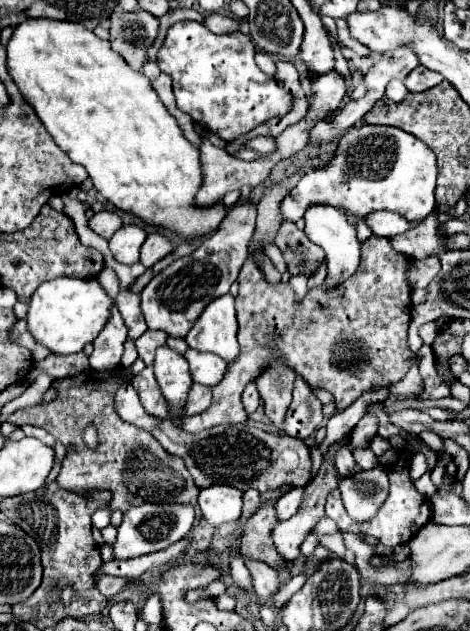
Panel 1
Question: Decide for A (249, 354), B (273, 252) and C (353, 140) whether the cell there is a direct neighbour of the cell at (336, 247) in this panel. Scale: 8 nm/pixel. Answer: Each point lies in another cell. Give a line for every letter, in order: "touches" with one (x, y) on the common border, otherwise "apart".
A: touches (352, 274)
B: apart
C: touches (321, 203)

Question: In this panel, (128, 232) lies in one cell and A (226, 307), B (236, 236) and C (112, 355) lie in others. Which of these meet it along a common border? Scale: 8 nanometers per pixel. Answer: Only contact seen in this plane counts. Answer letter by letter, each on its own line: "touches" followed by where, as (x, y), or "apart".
A: apart
B: apart
C: apart

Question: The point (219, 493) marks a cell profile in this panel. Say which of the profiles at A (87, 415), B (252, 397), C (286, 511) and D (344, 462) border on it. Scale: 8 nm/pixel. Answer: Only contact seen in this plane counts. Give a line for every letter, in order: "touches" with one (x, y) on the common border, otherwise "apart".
A: touches (198, 496)
B: apart
C: apart
D: apart

